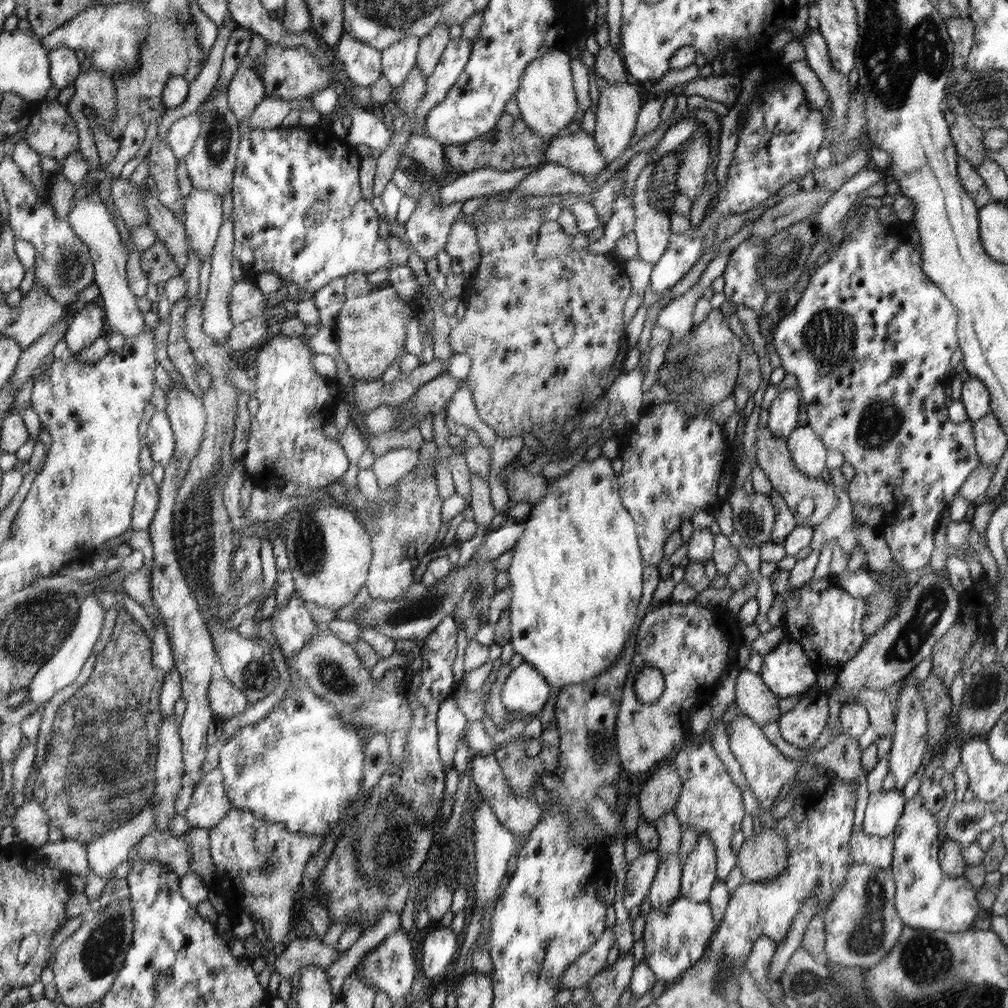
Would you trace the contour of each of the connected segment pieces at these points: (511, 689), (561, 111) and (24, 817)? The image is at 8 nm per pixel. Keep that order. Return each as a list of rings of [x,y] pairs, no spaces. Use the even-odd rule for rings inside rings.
[[[524,661],[512,669],[502,686],[501,699],[509,713],[540,715],[554,689],[539,672]]]
[[[550,50],[535,60],[523,74],[515,99],[520,108],[521,119],[540,137],[558,136],[562,128],[568,127],[568,122],[572,122],[572,116],[578,111],[578,106],[572,88],[570,56],[566,50]]]
[[[26,796],[23,806],[9,820],[17,828],[18,837],[36,849],[48,841],[50,828],[50,818],[47,810],[42,810],[42,805],[34,797]]]

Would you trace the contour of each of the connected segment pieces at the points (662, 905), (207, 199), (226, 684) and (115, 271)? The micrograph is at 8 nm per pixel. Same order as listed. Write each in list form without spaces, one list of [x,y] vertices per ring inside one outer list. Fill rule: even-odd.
[[[670,853],[666,860],[658,863],[658,871],[648,892],[652,910],[655,912],[665,910],[680,894],[681,866],[680,853]]]
[[[193,188],[192,191],[190,191],[190,195],[183,198],[187,242],[189,242],[189,248],[194,249],[194,251],[198,253],[201,264],[214,252],[215,245],[220,237],[223,226],[222,214],[224,214],[222,204],[223,200],[220,194],[215,194],[207,190]]]
[[[214,678],[208,688],[208,702],[214,716],[230,718],[240,715],[250,703],[247,696],[228,678]]]
[[[87,197],[82,198],[77,204],[71,205],[67,222],[90,247],[95,265],[94,284],[99,288],[99,295],[102,296],[102,306],[110,332],[122,333],[126,341],[136,337],[140,331],[144,331],[144,314],[138,309],[137,296],[134,296],[134,292],[130,290],[128,274],[126,274],[129,255],[125,252],[120,239],[120,230],[108,213],[107,207],[102,203],[96,204]]]

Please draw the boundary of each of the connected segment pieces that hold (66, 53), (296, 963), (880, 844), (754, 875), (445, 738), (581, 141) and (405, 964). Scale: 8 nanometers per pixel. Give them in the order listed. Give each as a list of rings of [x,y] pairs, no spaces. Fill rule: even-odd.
[[[67,47],[50,49],[47,52],[49,61],[49,75],[54,88],[66,88],[75,84],[76,78],[81,73],[80,62],[74,50]]]
[[[314,936],[309,940],[291,938],[277,956],[276,973],[281,978],[292,980],[295,969],[313,965],[326,970],[326,968],[339,956],[337,948],[325,946]]]
[[[860,830],[850,838],[852,864],[864,863],[877,869],[890,869],[894,858],[892,836],[870,836]]]
[[[765,828],[760,834],[748,833],[736,853],[738,868],[746,882],[767,883],[787,872],[787,839],[776,829]]]
[[[453,698],[444,701],[438,712],[439,754],[443,757],[448,770],[454,767],[454,754],[458,742],[465,738],[466,716],[460,711],[458,702]]]
[[[582,127],[576,133],[552,138],[546,150],[546,162],[566,166],[586,178],[598,176],[608,165],[595,137]]]
[[[401,927],[392,932],[382,943],[383,954],[374,953],[360,968],[360,975],[374,983],[376,992],[386,991],[392,1004],[403,996],[406,998],[420,975],[408,934]]]

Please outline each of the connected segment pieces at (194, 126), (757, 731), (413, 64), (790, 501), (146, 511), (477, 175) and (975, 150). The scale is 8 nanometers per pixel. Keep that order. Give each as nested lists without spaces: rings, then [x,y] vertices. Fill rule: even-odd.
[[[198,112],[177,119],[168,128],[168,144],[178,160],[186,158],[202,130],[203,119]]]
[[[740,713],[735,722],[728,725],[726,732],[729,735],[730,750],[740,763],[747,784],[750,785],[754,796],[758,800],[758,808],[759,806],[764,807],[772,812],[775,808],[774,801],[777,801],[784,784],[794,778],[800,766],[809,766],[810,762],[805,760],[796,761],[782,755],[782,752],[764,735],[762,729],[746,714]]]
[[[416,35],[402,37],[381,52],[381,74],[390,81],[392,88],[401,87],[417,67],[418,52],[419,38]]]
[[[758,426],[756,428],[756,464],[768,477],[772,483],[772,487],[782,494],[782,498],[787,502],[787,505],[796,512],[798,504],[804,498],[810,498],[814,502],[813,512],[805,518],[796,514],[797,524],[800,526],[818,526],[824,522],[824,519],[830,515],[830,512],[838,503],[839,488],[833,486],[832,482],[825,482],[822,477],[818,479],[804,475],[796,466],[794,460],[791,459],[790,448],[787,447],[787,440],[776,438],[767,426]]]
[[[151,475],[142,476],[136,489],[134,512],[132,512],[132,531],[144,530],[152,524],[160,501],[160,490]]]
[[[530,166],[508,172],[480,168],[463,173],[454,176],[449,182],[441,183],[441,189],[438,192],[440,201],[444,205],[452,205],[488,195],[494,197],[500,193],[508,193],[513,191],[526,175],[530,175],[536,169],[540,169],[540,166],[536,168]]]
[[[956,115],[954,123],[950,126],[950,136],[956,144],[958,154],[972,163],[974,168],[980,165],[980,161],[988,158],[982,135],[983,130],[972,124],[972,121],[964,115]]]

